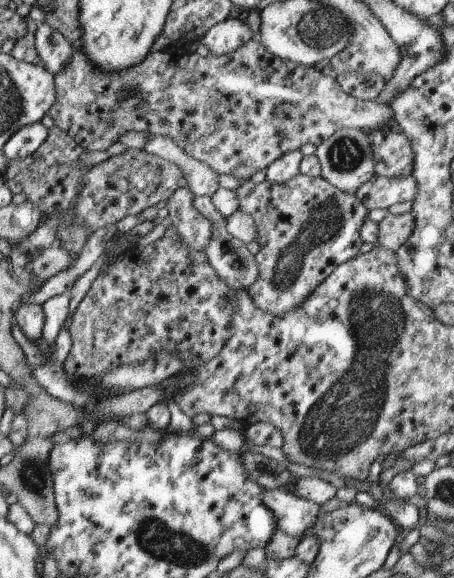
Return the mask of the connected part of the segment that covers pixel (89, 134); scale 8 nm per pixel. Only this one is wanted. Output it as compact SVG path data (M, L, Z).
M257 38L255 40L249 39L237 50L233 50L229 54L223 54L223 56L215 56L215 54L208 53L206 56L201 57L195 52L150 52L139 64L135 64L135 66L131 66L127 70L121 70L121 72L101 72L98 66L93 66L89 62L89 58L85 58L85 54L79 48L71 54L71 60L63 65L63 70L57 72L53 78L55 102L51 104L47 114L51 117L53 125L59 128L60 131L66 132L73 139L73 142L84 148L86 152L105 151L109 145L117 142L118 137L127 132L127 130L135 130L135 132L142 130L152 135L166 136L173 139L173 142L178 144L179 148L182 148L187 156L199 162L205 162L207 166L211 167L219 175L224 174L235 176L235 178L245 178L246 181L249 181L249 178L257 171L266 169L271 162L277 160L279 156L283 156L285 152L299 151L302 145L309 142L317 146L321 144L322 140L329 138L337 129L351 128L366 132L381 130L381 128L386 126L387 120L393 116L391 108L387 104L383 104L383 102L379 103L375 99L359 100L345 94L334 77L324 76L317 67L295 65L289 60L275 58L263 48L261 42L257 42Z

